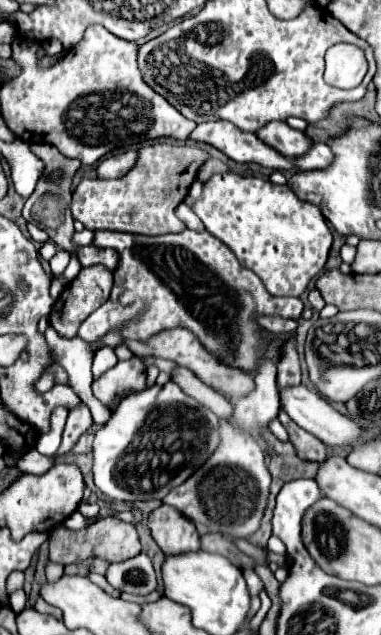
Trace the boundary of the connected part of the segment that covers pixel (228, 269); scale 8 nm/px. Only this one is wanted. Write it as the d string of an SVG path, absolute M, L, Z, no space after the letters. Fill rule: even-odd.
M98 230L94 232L92 244L120 250L120 266L114 272L114 286L112 286L110 298L104 302L104 306L92 312L78 330L78 338L82 338L88 344L104 338L108 332L116 328L120 328L122 338L146 340L158 334L160 330L184 326L192 330L198 336L198 340L210 352L216 352L216 356L226 364L254 372L262 356L268 356L274 362L278 362L278 354L280 354L280 342L266 342L256 334L258 324L254 322L254 318L260 314L278 314L282 318L296 320L304 310L304 304L300 302L300 298L276 298L268 294L262 280L252 270L242 268L236 256L232 254L232 250L210 232L184 230L180 234L136 236L128 232Z

